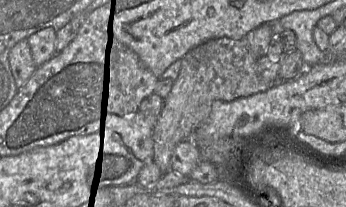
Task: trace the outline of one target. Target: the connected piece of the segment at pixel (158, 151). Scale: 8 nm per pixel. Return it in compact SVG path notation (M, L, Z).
M218 38L192 49L182 58L181 72L158 115L153 135L153 162L162 174L172 171L172 154L175 147L182 140L191 138L192 133L209 116L214 101L233 101L264 92L271 86L273 85L267 84L261 77L258 59L245 39Z

